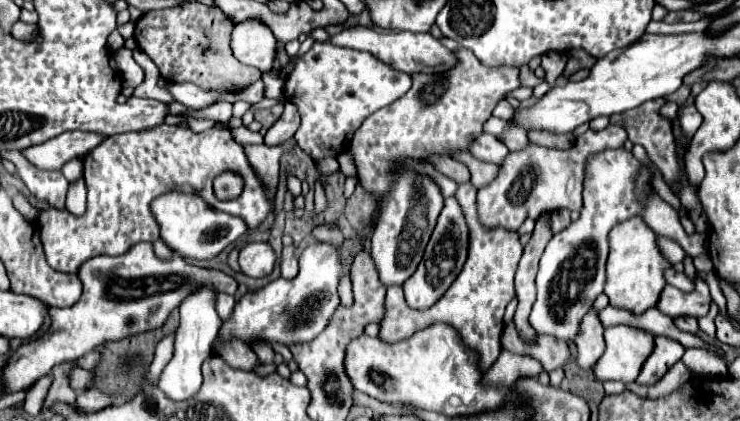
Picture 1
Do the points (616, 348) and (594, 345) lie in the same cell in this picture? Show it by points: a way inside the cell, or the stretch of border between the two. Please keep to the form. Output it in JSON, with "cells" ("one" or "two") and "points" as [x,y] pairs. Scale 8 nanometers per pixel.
{"cells":"two","points":[[593,368],[594,364],[597,363],[597,361],[603,356],[603,353],[606,349],[606,343],[604,340],[604,329]]}

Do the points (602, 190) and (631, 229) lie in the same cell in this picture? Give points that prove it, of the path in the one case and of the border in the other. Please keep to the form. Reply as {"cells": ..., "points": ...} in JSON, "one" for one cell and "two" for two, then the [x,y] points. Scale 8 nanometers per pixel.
{"cells":"two","points":[[610,233],[616,224],[622,223],[627,219],[633,218],[633,215],[638,214],[642,214],[642,218],[649,224],[651,229]]}

